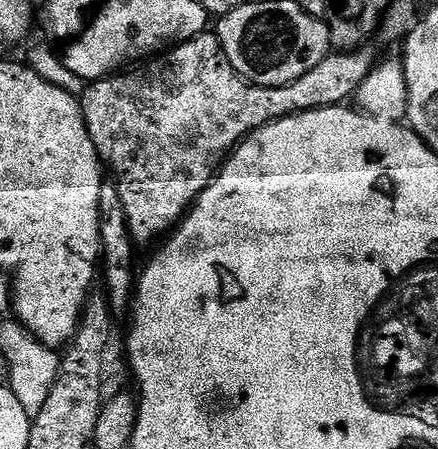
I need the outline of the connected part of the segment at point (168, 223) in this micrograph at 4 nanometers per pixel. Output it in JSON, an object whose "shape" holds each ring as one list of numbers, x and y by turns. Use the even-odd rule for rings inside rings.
{"shape":[[207,31,201,33,198,37,193,37,190,41,175,44,169,51,163,52,161,55,139,64,137,67,130,67,125,71,119,71,109,77,101,77,99,81,89,82,86,90,80,94,84,123,88,127,88,135,92,135,92,143,96,147,103,166,105,166,109,172,110,169,114,172,112,181,120,191,120,203,124,203,124,215,128,219,130,236,134,238,139,246,146,245,149,241,155,240,154,242,157,242,159,239,165,238,167,234,177,226,178,222,189,213,196,198,208,188,210,182,214,179,215,173,225,165,226,158,229,157,231,152,237,149,250,134,255,133,258,129,263,129,265,125,271,125,274,121,290,117,294,113,304,113,307,109,327,109,333,105,341,105,349,102,349,97,351,100,351,98,357,94,358,88,362,86,367,75,374,70,375,64,376,58,374,58,374,53,370,50,370,47,363,47,353,51,334,51,320,63,316,63,316,67,312,67,312,71,300,75,300,79,296,79,292,83,281,85,280,87,252,85,234,70,232,63,228,63,228,55,224,55,224,47,220,43,217,35]]}

